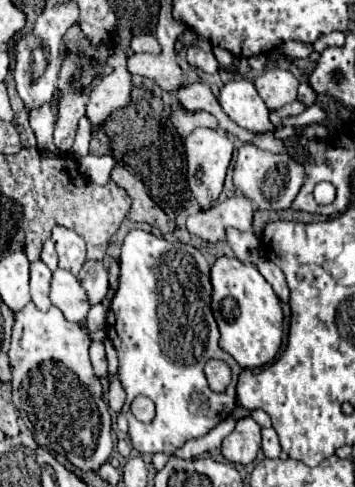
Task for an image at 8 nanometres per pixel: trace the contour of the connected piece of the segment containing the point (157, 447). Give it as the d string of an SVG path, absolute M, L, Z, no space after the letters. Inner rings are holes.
M131 229L121 247L119 267L121 267L119 289L111 301L105 329L119 357L119 377L127 393L123 415L129 419L131 443L139 453L173 453L185 441L209 433L219 421L231 415L237 403L235 385L241 367L229 353L225 353L219 347L219 329L209 307L211 305L209 261L195 247L185 243L171 243L143 229ZM209 359L223 359L233 371L233 381L225 393L213 393L207 385L203 365ZM137 395L145 395L155 403L155 419L151 423L143 423L135 419L135 415L131 413L129 405Z

